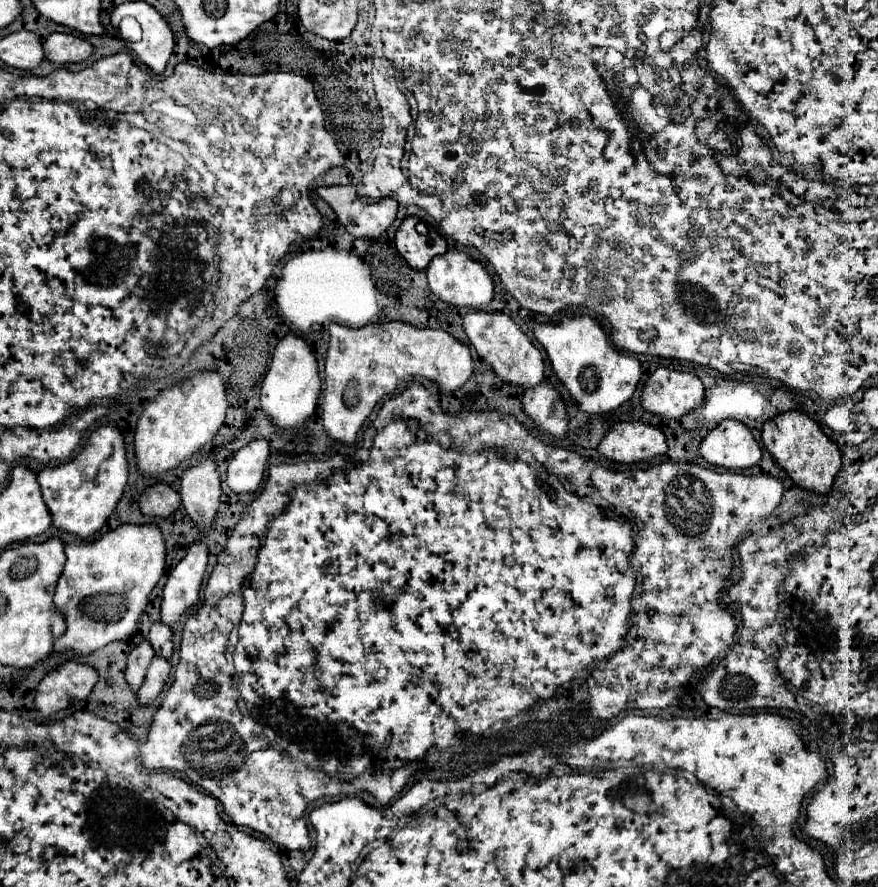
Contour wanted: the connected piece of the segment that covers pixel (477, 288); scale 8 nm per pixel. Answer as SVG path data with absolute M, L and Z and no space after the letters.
M447 251L439 257L435 257L427 267L427 279L431 291L445 303L455 307L471 307L481 309L493 299L493 281L485 267L477 261L473 261L467 253L461 251Z

